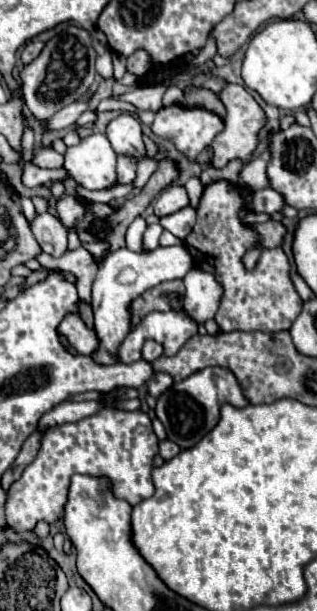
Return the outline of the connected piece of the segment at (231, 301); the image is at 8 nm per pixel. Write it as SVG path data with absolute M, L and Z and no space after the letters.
M217 181L205 187L199 209L197 223L191 235L185 241L179 241L169 231L163 231L159 243L165 245L185 245L195 255L195 265L205 267L221 281L225 293L221 299L221 307L215 315L215 321L221 331L283 331L289 329L291 323L301 313L301 297L297 295L291 279L289 279L289 259L281 247L267 249L261 253L253 271L245 271L241 257L243 253L255 245L257 233L241 223L243 207L249 201L249 191L235 189L227 181Z

